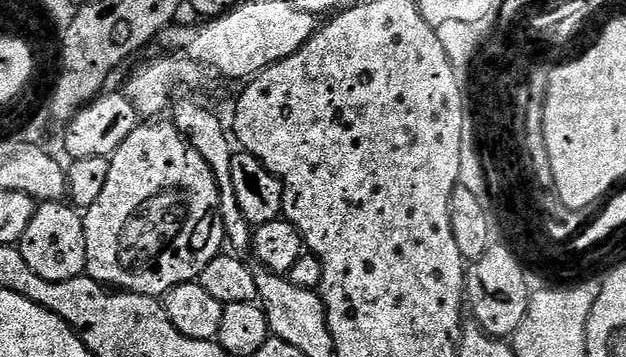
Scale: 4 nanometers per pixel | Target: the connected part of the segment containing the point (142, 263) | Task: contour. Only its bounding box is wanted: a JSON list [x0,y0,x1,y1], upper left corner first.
[82,120,226,296]

